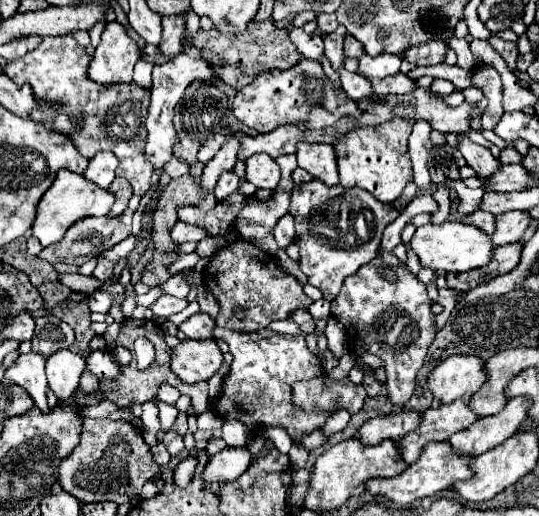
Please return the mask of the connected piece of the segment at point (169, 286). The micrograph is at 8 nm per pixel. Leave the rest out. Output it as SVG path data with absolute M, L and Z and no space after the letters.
M181 273L169 277L163 285L159 285L159 289L163 291L163 295L173 295L173 297L179 297L179 299L185 299L187 293L189 293L189 285L185 283L185 277Z

